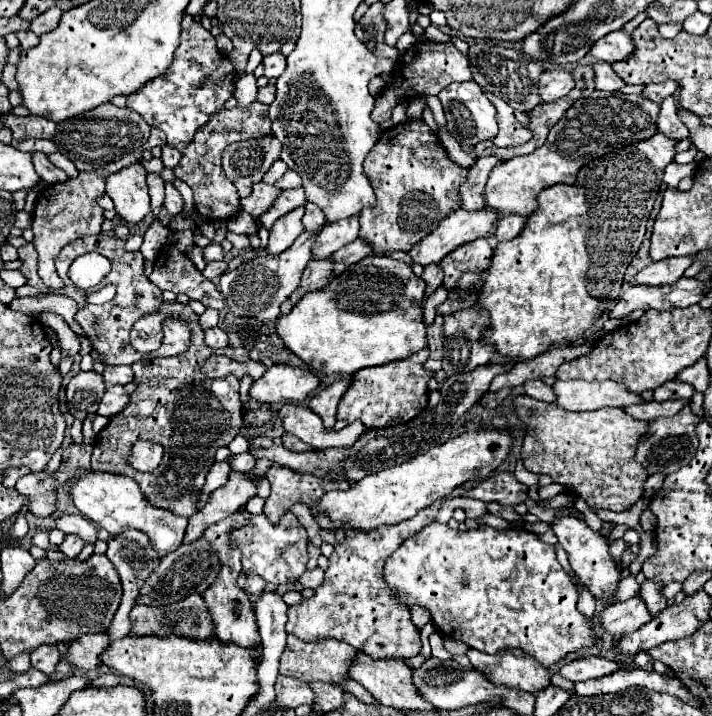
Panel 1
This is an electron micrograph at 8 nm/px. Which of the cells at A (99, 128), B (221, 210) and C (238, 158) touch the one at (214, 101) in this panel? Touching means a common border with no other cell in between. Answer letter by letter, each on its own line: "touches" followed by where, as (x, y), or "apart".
A: touches (139, 115)
B: touches (200, 127)
C: apart

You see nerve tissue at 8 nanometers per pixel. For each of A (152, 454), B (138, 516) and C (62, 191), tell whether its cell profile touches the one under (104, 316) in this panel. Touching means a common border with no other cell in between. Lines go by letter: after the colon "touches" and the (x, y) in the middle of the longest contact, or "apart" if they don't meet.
A: apart
B: apart
C: touches (59, 252)

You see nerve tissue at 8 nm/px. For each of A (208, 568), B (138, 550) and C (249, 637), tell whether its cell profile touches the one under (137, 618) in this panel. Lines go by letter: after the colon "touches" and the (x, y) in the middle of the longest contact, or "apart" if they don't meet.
A: touches (171, 604)
B: touches (130, 621)
C: touches (209, 613)

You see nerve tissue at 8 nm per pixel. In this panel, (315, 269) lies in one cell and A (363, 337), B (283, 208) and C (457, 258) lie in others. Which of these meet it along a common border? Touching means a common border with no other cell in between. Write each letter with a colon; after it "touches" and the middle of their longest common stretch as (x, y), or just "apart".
A: touches (305, 294)
B: apart
C: apart

